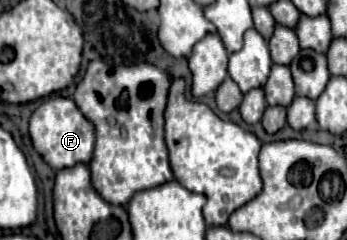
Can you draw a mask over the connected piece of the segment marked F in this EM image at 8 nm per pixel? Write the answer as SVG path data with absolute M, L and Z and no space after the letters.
M53 97L41 103L29 121L29 135L33 147L43 155L43 159L53 169L65 169L73 167L77 163L89 163L93 157L95 147L95 127L93 123L81 113L81 109L75 105L69 97Z

